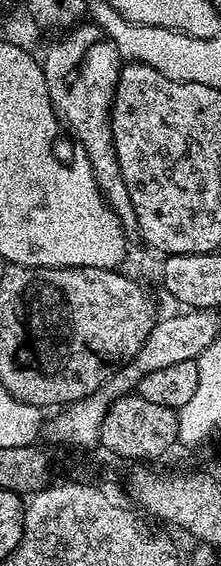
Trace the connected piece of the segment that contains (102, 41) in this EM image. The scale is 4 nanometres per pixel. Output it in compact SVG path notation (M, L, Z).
M81 23L63 34L64 41L56 41L42 56L46 87L59 124L64 125L80 140L79 148L90 159L90 167L96 176L100 193L108 206L118 215L125 230L136 229L134 207L130 203L130 191L122 183L122 171L118 167L118 155L112 138L112 100L122 68L118 47L95 23Z

